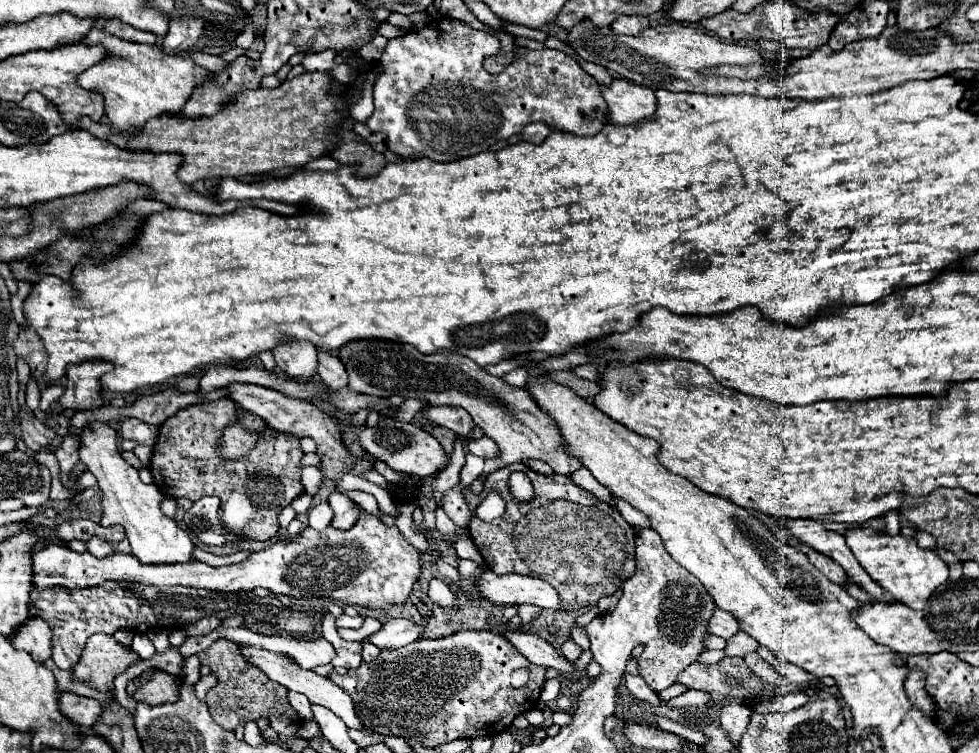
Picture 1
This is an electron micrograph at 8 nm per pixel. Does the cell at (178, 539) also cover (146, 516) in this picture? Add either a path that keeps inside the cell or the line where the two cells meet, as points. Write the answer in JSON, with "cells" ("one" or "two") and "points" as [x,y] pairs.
{"cells":"one","points":[[178,542]]}

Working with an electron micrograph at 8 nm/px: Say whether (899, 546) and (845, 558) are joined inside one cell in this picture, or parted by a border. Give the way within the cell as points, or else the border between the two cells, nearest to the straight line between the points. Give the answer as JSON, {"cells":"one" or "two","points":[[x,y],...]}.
{"cells":"two","points":[[844,535],[849,549],[851,549],[857,561],[859,561],[861,567],[867,571],[873,581],[881,585],[887,597]]}

